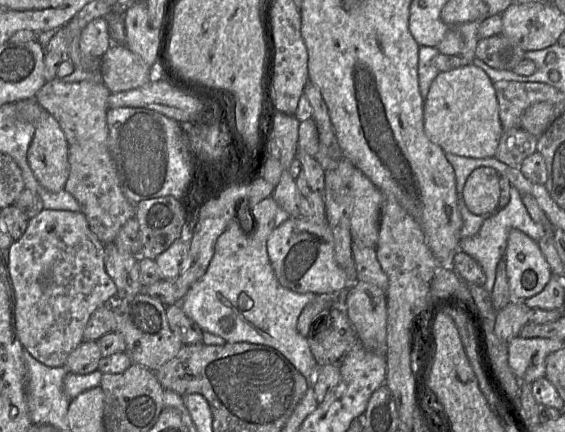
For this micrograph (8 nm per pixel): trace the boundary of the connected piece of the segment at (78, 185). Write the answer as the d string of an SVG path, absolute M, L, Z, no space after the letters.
M56 77L45 82L37 92L35 99L47 110L61 126L68 142L69 177L64 190L69 192L81 205L81 212L86 216L91 231L103 244L114 242L119 230L126 221L136 216L136 205L123 194L116 165L108 147L107 99L110 91L102 81L64 82Z

